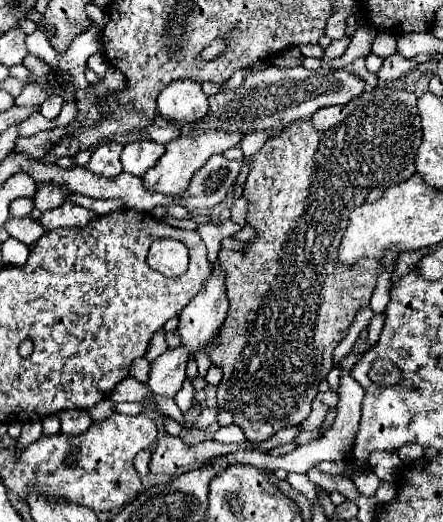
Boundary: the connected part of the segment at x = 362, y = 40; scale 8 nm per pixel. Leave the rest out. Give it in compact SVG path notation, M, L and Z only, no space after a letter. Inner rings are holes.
M359 28L359 30L355 32L355 38L353 38L349 50L347 50L343 56L339 56L339 58L335 58L333 62L329 62L329 66L331 66L331 68L345 68L347 64L355 62L357 58L369 56L369 54L371 54L371 44L373 44L375 34L377 34L375 30Z

